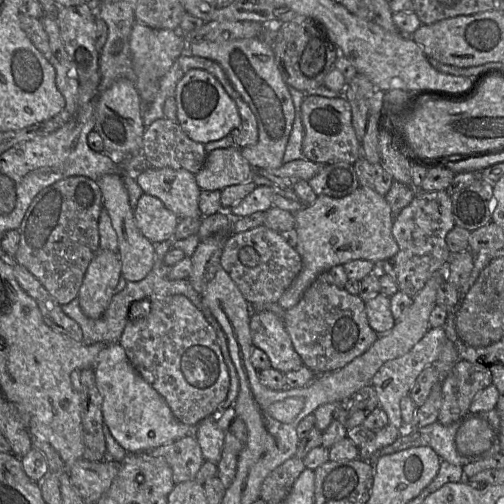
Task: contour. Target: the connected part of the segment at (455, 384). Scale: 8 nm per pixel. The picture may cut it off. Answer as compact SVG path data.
M460 360L440 381L442 402L437 422L449 425L464 418L476 394L490 385L491 372L484 365Z

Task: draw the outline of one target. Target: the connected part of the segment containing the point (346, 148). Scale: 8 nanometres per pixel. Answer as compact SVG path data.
M306 94L301 105L301 119L304 127L302 151L310 160L320 164L347 162L353 165L362 157L362 151L352 125L352 112L344 96L326 98Z

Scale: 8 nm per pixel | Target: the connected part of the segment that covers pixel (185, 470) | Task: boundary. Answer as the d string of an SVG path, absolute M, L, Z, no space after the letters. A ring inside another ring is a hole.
M186 436L144 452L163 457L172 469L174 483L195 480L205 458L194 436Z

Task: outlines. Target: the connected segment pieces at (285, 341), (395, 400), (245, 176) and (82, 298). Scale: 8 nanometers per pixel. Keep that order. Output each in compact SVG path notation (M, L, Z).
M252 308L249 325L254 347L268 355L271 368L285 373L304 366L293 347L283 320L276 314Z
M430 328L423 338L405 355L385 362L373 376L371 386L375 389L379 405L387 414L389 424L399 429L406 429L403 423L400 401L408 396L418 375L429 365L434 365L447 340L444 328Z
M238 146L208 152L202 169L195 174L200 189L210 191L253 182L253 176L254 168L243 157Z
M99 250L91 260L80 286L77 300L89 318L100 318L108 308L121 278L118 252Z

